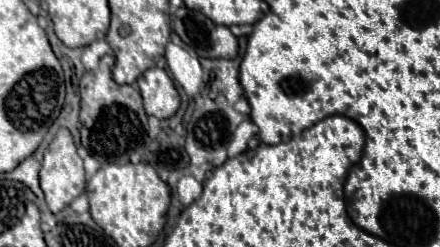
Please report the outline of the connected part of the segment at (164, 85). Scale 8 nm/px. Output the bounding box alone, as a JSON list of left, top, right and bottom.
[137,67,181,119]

